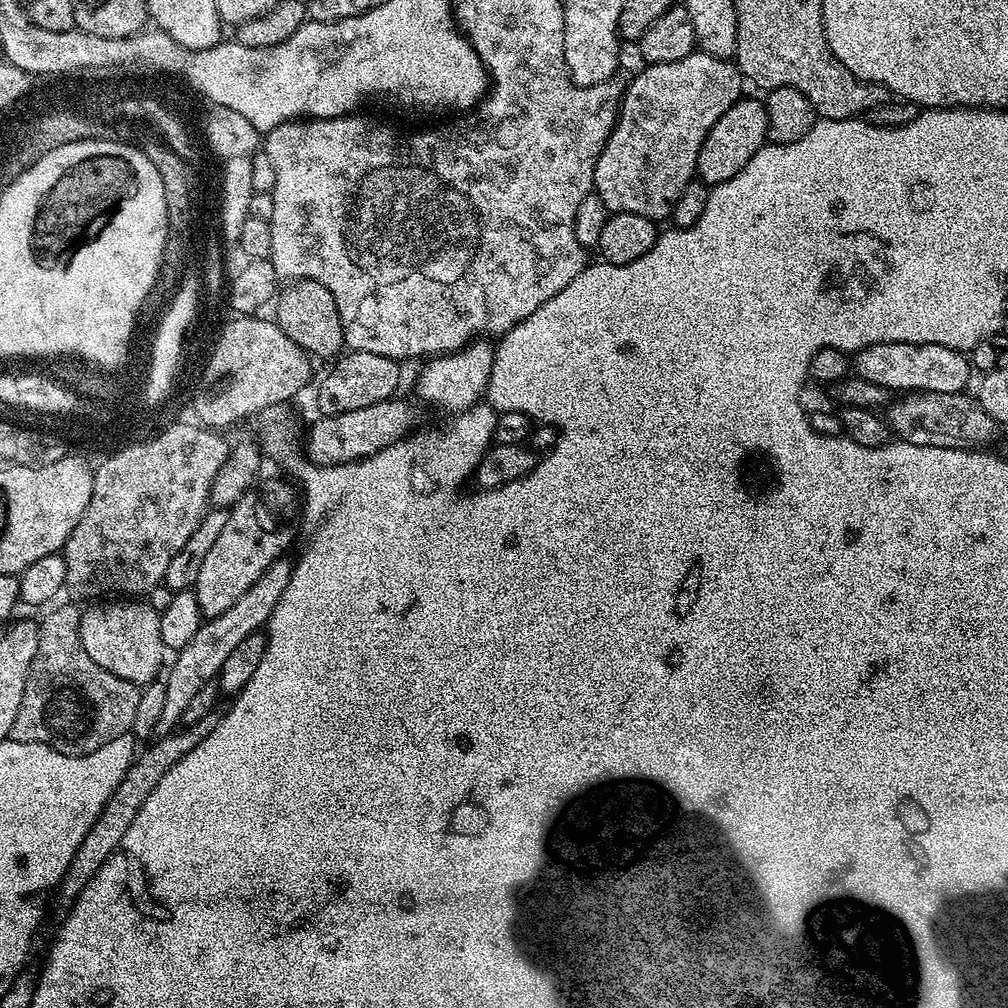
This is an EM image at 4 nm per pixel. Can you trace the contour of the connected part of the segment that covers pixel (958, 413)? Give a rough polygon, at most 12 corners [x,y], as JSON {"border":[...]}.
{"border":[[909,392],[888,427],[914,446],[984,450],[998,425],[964,392]]}

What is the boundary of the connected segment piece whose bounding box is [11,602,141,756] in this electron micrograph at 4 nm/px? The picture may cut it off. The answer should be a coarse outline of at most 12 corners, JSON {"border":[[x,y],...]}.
{"border":[[75,603],[39,621],[11,739],[85,756],[141,689],[86,654]]}

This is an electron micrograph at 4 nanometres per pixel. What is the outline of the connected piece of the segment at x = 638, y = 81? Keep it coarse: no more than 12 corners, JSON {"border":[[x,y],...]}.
{"border":[[699,50],[620,96],[592,187],[663,222],[746,81]]}

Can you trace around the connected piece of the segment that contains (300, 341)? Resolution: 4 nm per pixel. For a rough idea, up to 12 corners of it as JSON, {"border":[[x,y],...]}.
{"border":[[293,280],[274,301],[276,324],[317,361],[341,355],[334,294]]}

